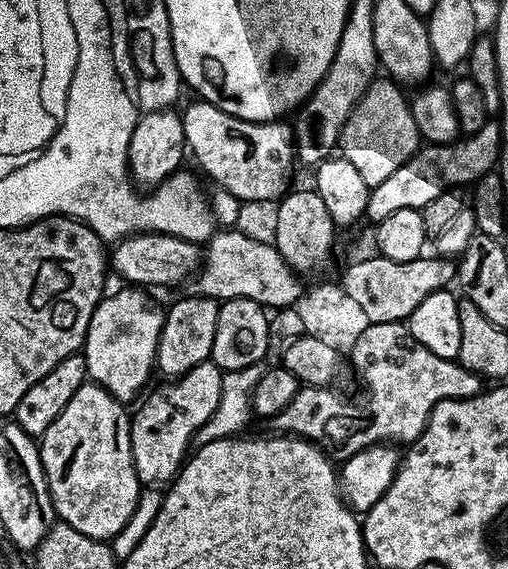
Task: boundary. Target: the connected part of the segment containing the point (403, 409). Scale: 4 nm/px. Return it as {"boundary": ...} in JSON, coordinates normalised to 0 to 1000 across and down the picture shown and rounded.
{"boundary":[[[791,562],[726,568],[722,578],[701,598],[695,613],[687,617],[687,627],[705,649],[707,668],[720,677],[720,707],[703,714],[685,694],[671,692],[650,678],[596,677],[583,689],[575,710],[567,710],[559,724],[551,724],[535,736],[535,749],[547,754],[541,757],[569,759],[573,764],[598,770],[634,786],[648,796],[652,807],[679,808],[711,791],[722,791],[726,784],[817,777],[835,759],[858,710],[884,699],[927,699],[951,691],[953,685],[953,671],[943,659],[913,647],[900,633],[868,629],[858,626],[858,619],[843,619],[835,605],[827,605],[807,589],[805,571]]]}

